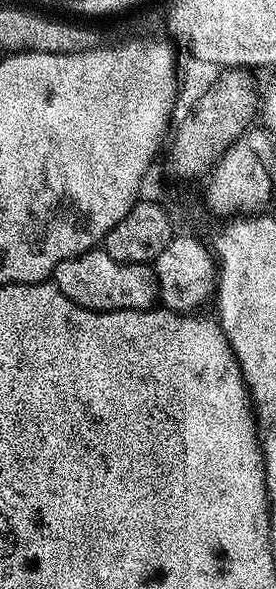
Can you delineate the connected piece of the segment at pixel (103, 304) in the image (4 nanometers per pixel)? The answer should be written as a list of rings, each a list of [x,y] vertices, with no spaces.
[[[95,247],[79,257],[68,259],[55,267],[52,274],[53,284],[72,303],[85,309],[95,309],[98,313],[111,313],[125,309],[148,309],[159,300],[158,276],[149,264],[129,265],[112,259],[105,248]]]

